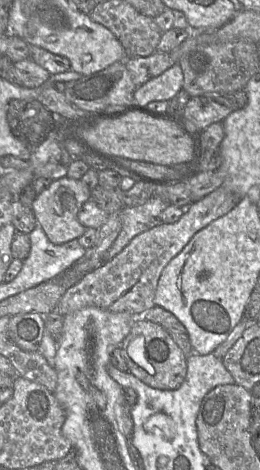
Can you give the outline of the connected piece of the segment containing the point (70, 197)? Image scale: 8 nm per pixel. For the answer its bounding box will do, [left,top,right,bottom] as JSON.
[31,177,90,245]

